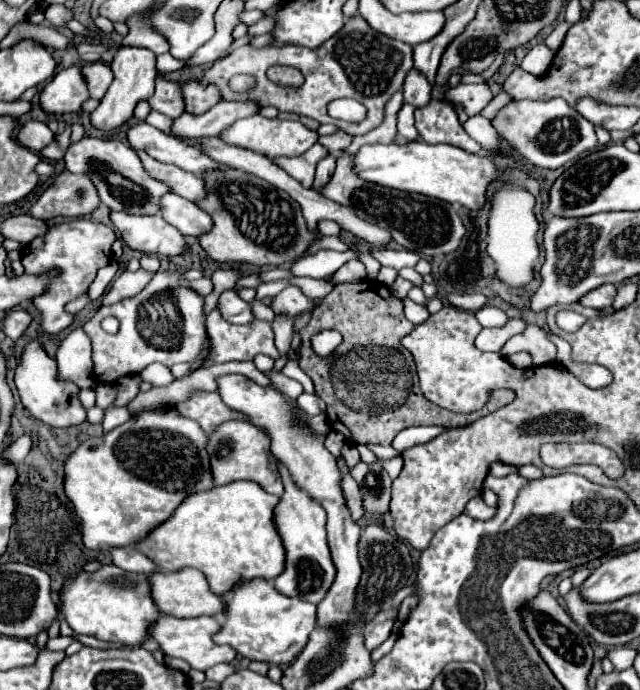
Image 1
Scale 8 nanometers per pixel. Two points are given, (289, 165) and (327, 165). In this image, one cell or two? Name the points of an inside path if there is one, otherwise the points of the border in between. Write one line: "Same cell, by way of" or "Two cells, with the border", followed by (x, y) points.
Two cells, with the border (312, 188), (313, 179), (315, 179), (315, 169), (317, 168), (317, 165), (320, 163), (320, 160), (322, 160), (322, 158), (325, 158), (329, 153)

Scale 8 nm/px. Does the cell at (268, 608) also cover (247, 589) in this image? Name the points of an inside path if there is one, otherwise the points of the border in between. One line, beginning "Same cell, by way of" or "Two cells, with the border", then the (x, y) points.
Same cell, by way of (264, 605)

